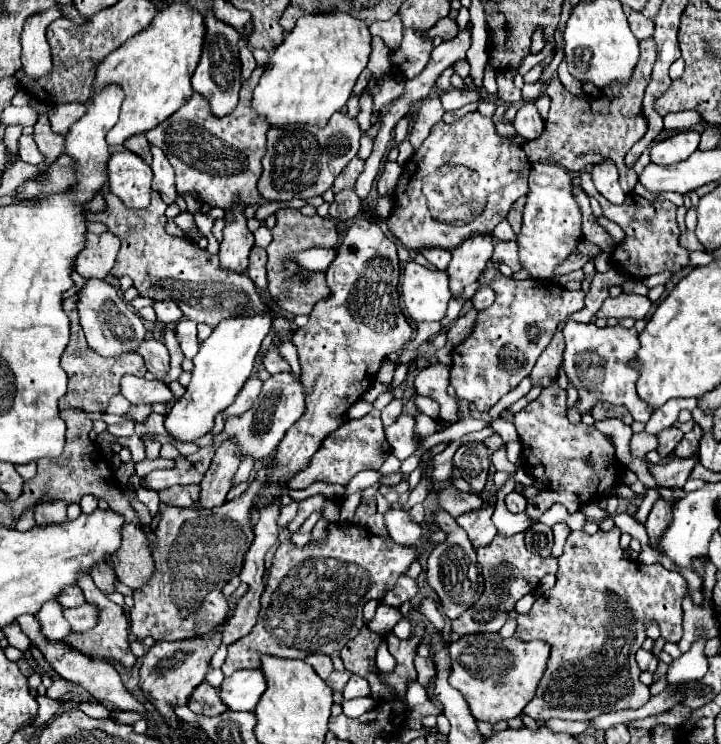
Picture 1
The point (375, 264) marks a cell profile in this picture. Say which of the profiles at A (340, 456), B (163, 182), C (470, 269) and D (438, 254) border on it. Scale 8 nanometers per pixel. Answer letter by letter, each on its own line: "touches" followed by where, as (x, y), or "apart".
A: touches (315, 452)
B: apart
C: apart
D: apart

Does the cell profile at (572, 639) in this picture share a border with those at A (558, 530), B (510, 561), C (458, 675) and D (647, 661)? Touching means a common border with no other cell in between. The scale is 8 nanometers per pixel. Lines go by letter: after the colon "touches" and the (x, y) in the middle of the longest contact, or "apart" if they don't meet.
A: touches (564, 545)
B: touches (557, 566)
C: touches (546, 665)
D: touches (636, 661)

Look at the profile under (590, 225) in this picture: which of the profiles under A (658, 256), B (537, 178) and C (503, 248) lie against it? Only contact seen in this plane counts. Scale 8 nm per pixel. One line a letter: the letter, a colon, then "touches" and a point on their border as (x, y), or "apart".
A: touches (584, 191)
B: touches (579, 210)
C: apart

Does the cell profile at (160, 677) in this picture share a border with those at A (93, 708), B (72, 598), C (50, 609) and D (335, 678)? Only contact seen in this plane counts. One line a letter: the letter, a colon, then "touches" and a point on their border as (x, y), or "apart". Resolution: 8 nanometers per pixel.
A: apart
B: apart
C: apart
D: apart

